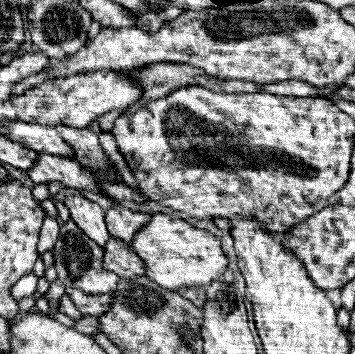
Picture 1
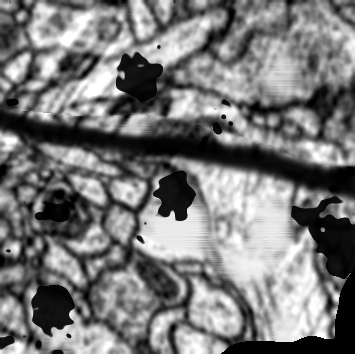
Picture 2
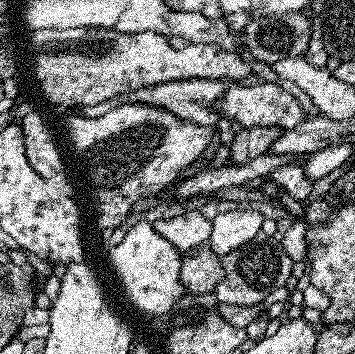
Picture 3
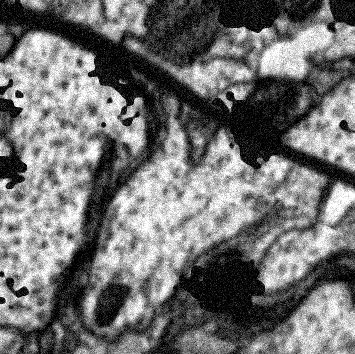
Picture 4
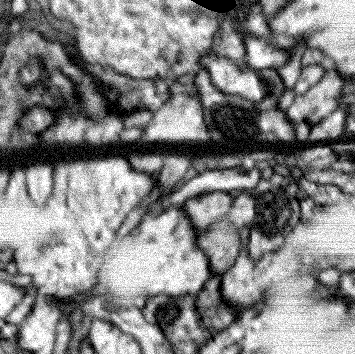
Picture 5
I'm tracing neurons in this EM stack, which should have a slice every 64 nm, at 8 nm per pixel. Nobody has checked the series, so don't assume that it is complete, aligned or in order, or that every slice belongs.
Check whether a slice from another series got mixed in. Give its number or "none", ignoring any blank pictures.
4

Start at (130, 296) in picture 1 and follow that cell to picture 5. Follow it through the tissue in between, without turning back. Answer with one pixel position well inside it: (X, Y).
(178, 320)

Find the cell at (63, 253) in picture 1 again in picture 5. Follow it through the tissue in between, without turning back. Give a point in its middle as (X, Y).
(263, 218)

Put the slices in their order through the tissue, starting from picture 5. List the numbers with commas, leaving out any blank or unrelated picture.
5, 2, 3, 1

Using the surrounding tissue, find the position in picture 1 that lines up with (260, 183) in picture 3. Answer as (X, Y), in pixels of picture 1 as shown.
(68, 172)

